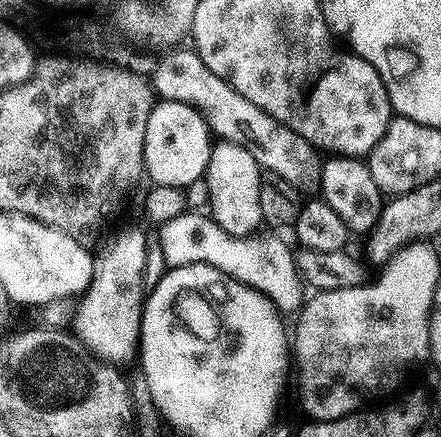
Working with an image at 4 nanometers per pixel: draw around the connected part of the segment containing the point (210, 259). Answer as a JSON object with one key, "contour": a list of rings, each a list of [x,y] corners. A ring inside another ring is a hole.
{"contour":[[[186,211],[175,219],[175,260],[180,264],[208,264],[221,270],[226,276],[240,280],[248,287],[264,296],[276,312],[280,314],[298,313],[305,303],[305,285],[299,278],[295,269],[294,257],[287,252],[287,248],[278,240],[278,235],[252,234],[246,236],[229,236],[225,234],[211,219],[210,215],[203,212]]]}

